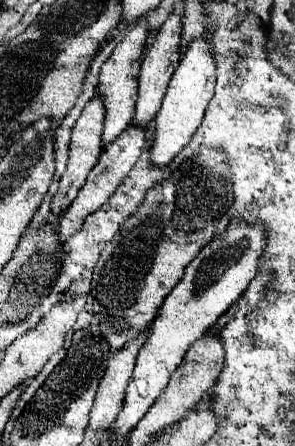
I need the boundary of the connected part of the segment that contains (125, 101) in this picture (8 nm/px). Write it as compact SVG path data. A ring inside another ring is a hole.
M145 19L135 23L125 39L113 49L111 57L101 65L99 69L99 85L97 85L97 95L103 99L105 107L105 121L103 121L103 135L101 143L103 147L113 143L131 123L133 111L135 111L135 99L137 99L137 77L139 77L139 65L141 65L141 55L145 49Z

